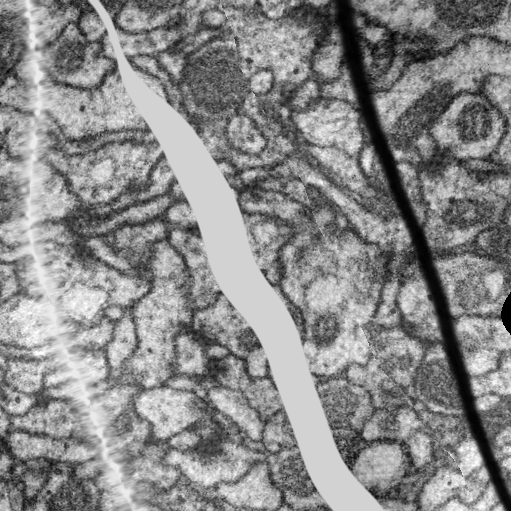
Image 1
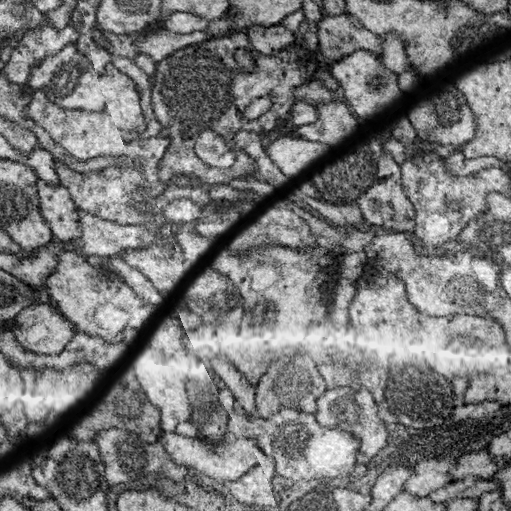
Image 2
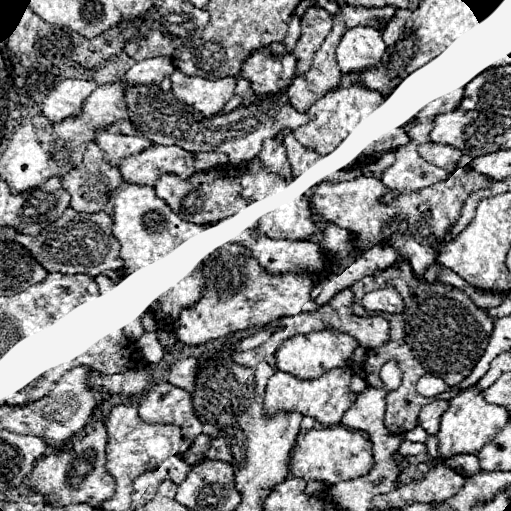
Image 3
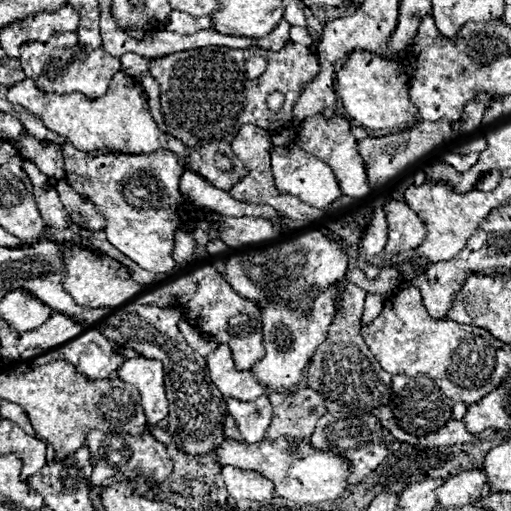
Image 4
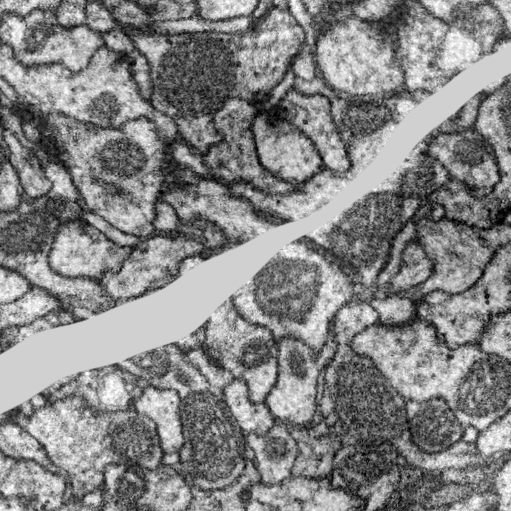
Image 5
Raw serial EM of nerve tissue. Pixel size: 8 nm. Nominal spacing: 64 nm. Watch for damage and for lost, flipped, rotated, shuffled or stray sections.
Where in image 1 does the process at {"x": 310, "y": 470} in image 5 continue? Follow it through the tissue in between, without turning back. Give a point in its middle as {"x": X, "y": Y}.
{"x": 337, "y": 404}

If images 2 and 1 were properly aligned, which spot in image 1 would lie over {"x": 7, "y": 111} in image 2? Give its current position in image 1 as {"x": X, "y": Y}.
{"x": 15, "y": 105}

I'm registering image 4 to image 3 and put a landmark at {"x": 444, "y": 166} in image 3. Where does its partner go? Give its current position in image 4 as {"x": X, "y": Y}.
{"x": 58, "y": 194}

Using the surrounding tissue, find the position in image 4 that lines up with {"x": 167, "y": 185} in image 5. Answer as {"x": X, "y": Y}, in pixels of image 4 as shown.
{"x": 187, "y": 220}

